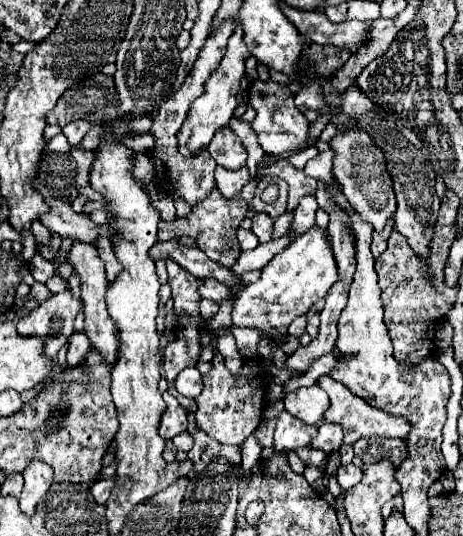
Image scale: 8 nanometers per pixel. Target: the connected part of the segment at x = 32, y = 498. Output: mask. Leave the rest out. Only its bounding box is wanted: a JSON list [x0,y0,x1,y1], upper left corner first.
[19,461,53,515]

